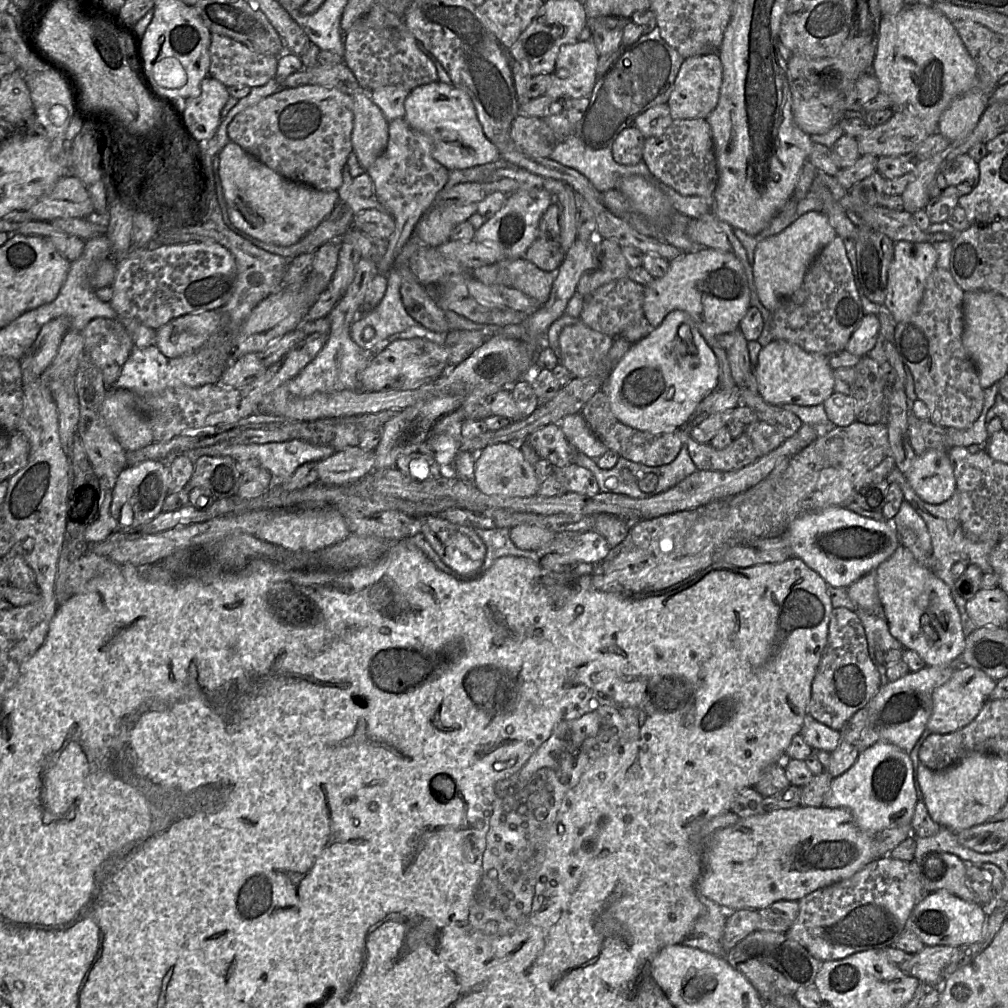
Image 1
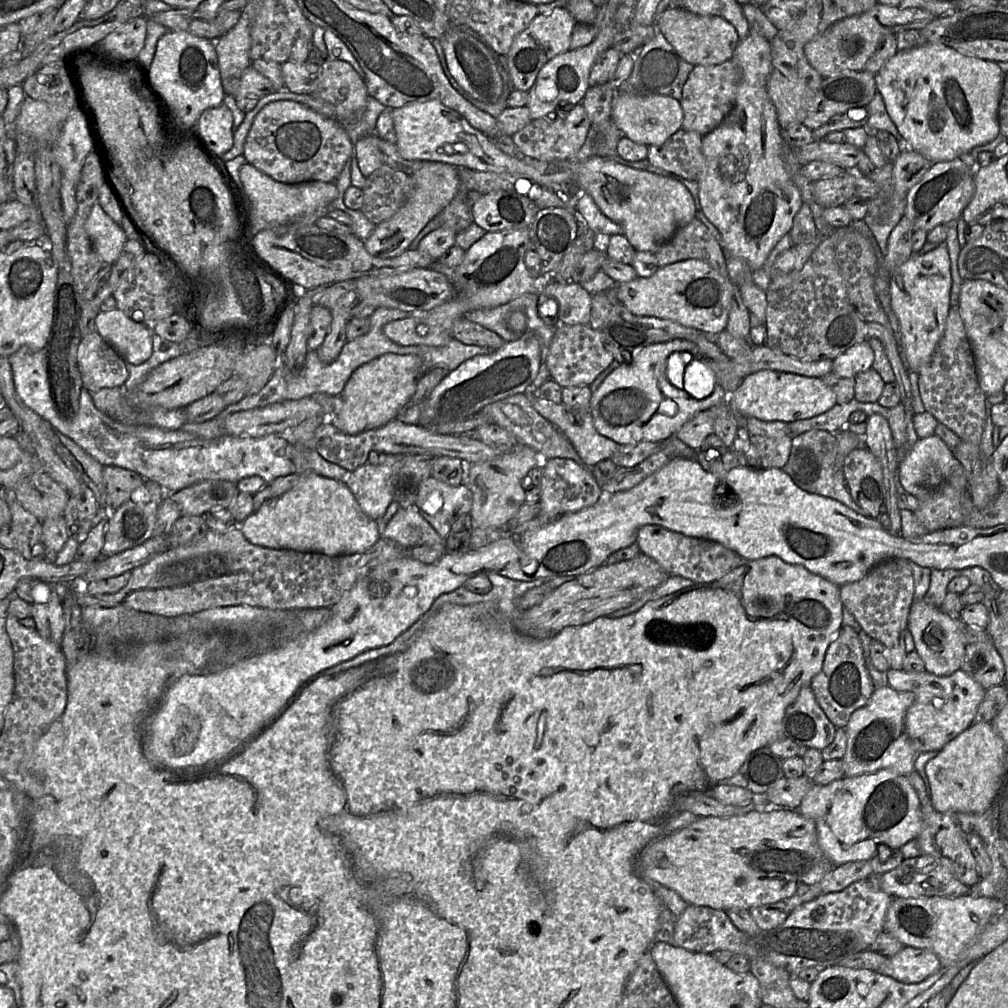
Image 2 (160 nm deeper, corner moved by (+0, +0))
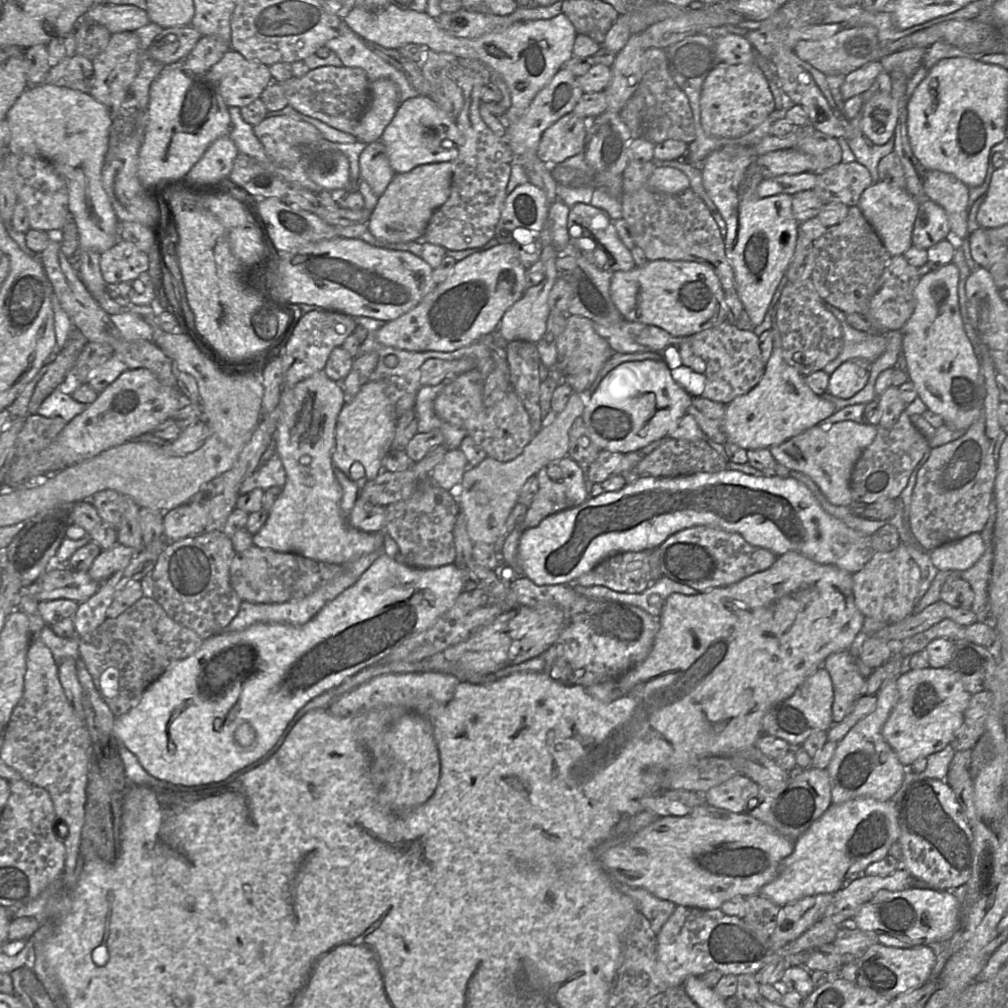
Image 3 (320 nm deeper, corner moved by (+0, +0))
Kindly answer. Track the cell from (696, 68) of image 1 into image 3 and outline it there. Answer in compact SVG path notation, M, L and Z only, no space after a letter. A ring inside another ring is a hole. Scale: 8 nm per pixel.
M719 63L705 79L700 98L701 124L706 134L738 138L765 121L775 111L769 82L757 64Z

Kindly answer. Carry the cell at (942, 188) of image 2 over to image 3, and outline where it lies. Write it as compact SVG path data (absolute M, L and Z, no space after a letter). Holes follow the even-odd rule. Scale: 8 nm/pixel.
M930 199L918 205L912 231L912 245L927 250L944 240L949 231L947 214L940 205Z

